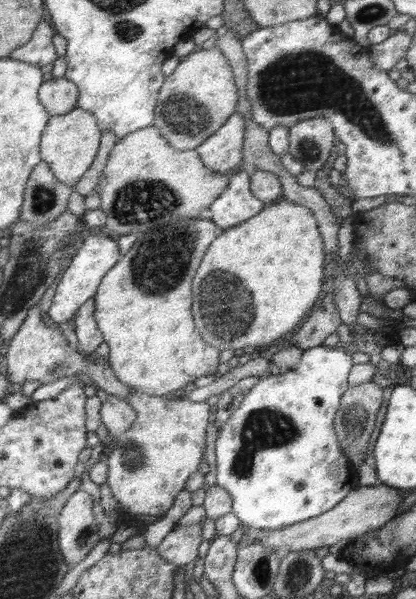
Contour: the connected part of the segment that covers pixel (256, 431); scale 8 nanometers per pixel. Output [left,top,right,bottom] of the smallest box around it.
[215,344,354,531]

